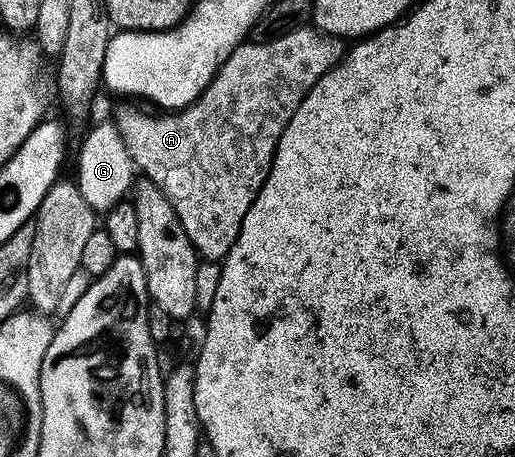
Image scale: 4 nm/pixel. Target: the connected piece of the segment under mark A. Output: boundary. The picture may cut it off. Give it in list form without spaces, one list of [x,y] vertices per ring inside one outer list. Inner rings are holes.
[[[302,26],[274,40],[241,44],[229,55],[227,62],[223,62],[223,66],[218,68],[217,73],[213,75],[209,85],[201,91],[201,97],[194,104],[189,104],[180,110],[165,110],[157,114],[161,116],[152,116],[151,113],[140,112],[137,108],[121,108],[118,110],[115,123],[123,142],[127,146],[129,156],[133,159],[134,169],[144,179],[149,180],[155,186],[159,186],[159,190],[165,195],[167,202],[171,202],[171,206],[175,210],[187,238],[193,244],[193,249],[195,249],[201,260],[224,261],[226,254],[235,242],[235,238],[239,238],[239,230],[243,218],[247,218],[247,210],[253,205],[259,190],[267,182],[275,158],[277,143],[287,126],[287,122],[291,122],[291,114],[295,114],[295,110],[299,110],[299,102],[303,102],[303,98],[307,98],[307,94],[315,86],[315,82],[319,82],[319,78],[323,78],[323,74],[327,74],[344,58],[346,51],[347,44],[342,37],[333,36],[330,32],[322,32],[316,26]]]

